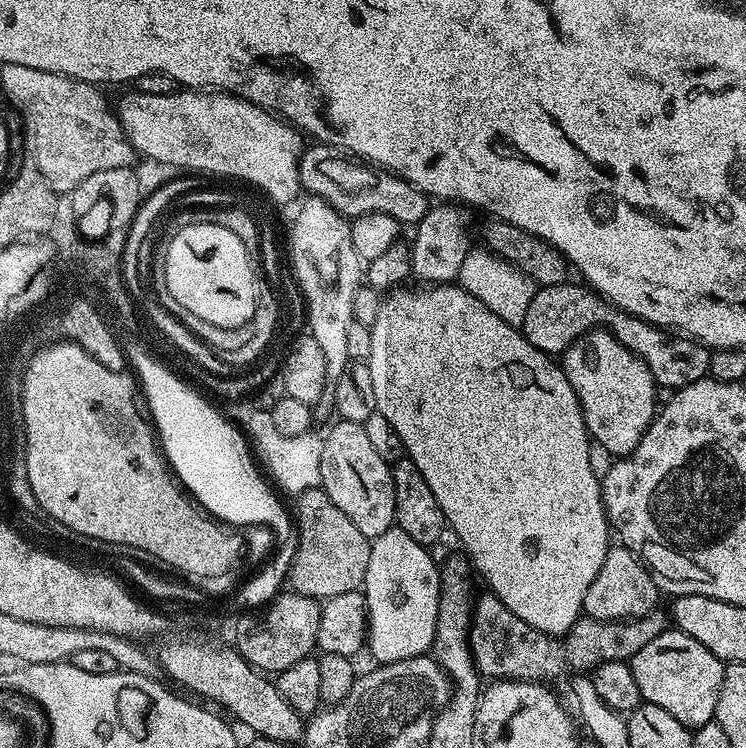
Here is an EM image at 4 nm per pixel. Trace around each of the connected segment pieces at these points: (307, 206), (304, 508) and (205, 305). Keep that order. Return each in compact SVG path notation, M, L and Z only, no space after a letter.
M308 196L305 201L292 224L292 237L288 240L292 247L290 269L303 293L304 303L307 304L307 331L314 338L314 342L318 342L318 347L326 357L329 381L335 382L350 363L346 354L346 333L349 332L350 322L353 320L354 294L362 287L362 261L354 250L352 225L346 217L317 196Z
M311 488L305 492L299 493L295 497L296 512L294 508L294 527L297 536L297 552L294 554L292 565L289 568L287 583L290 585L291 591L298 594L306 594L306 598L314 598L321 602L334 598L338 594L346 594L347 592L355 592L361 587L366 578L366 566L370 562L370 540L369 537L362 534L362 530L358 530L358 526L354 526L354 522L350 522L350 518L346 518L346 514L342 514L342 510L338 510L338 506L334 506L334 502L330 502L330 498L325 494L323 488Z
M194 225L179 231L172 241L166 244L162 253L166 286L179 304L186 306L198 318L212 320L218 326L239 326L249 322L255 313L255 276L250 270L246 246L233 231L218 225Z

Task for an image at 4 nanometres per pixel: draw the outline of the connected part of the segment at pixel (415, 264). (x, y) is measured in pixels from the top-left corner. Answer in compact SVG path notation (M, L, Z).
M440 202L429 207L428 213L415 225L416 232L410 239L412 249L412 276L420 279L424 286L451 284L459 281L462 262L466 262L466 254L473 247L468 237L467 207L451 202Z

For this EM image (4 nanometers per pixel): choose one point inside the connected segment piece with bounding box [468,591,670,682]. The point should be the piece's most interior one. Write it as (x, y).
(504, 647)

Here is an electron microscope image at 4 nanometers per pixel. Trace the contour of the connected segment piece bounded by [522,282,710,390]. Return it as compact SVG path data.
M565 282L558 286L536 288L534 298L530 302L530 310L526 310L526 318L522 325L524 337L530 342L530 346L534 346L538 350L547 352L549 356L556 358L563 354L579 336L585 336L588 332L603 330L614 334L614 338L618 338L618 342L622 342L622 346L626 346L635 356L642 358L642 362L646 362L650 374L656 379L657 385L661 389L675 390L684 388L690 382L698 382L708 376L708 357L710 352L703 344L696 340L690 340L686 336L673 334L658 326L654 326L642 318L628 316L621 308L616 308L610 301L603 300L597 292L593 292L591 288L583 283L572 283Z

